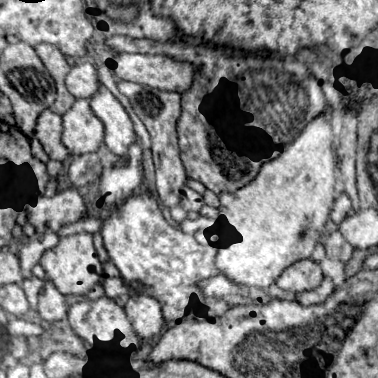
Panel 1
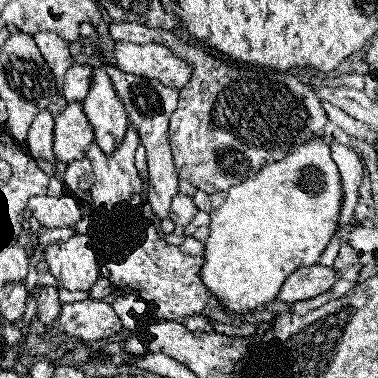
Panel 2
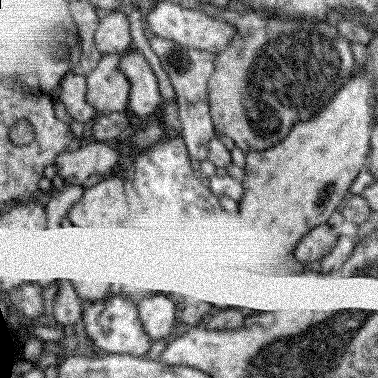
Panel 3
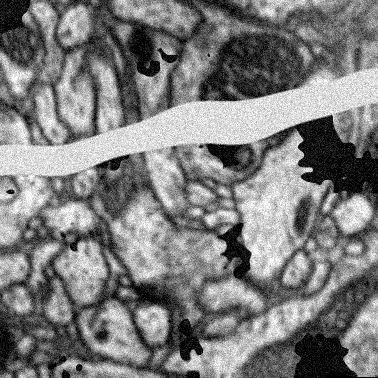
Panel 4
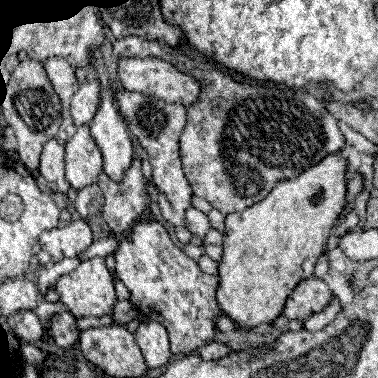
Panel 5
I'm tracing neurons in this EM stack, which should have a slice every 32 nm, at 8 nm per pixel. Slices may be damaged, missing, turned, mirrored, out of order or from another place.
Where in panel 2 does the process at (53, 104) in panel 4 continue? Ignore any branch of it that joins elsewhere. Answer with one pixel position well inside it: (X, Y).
(40, 140)

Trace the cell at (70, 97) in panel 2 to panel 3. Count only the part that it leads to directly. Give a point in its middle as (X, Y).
(113, 37)

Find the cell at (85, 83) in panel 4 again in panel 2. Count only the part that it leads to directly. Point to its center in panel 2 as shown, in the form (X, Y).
(73, 134)

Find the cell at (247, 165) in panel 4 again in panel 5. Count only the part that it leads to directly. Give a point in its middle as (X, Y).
(241, 138)

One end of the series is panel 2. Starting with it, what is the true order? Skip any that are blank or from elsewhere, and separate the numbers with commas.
2, 5, 1, 3, 4

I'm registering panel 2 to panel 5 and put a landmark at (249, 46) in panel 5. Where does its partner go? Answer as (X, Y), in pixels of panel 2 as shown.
(241, 27)

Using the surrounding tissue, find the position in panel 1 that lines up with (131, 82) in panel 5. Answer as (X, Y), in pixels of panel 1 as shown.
(124, 73)

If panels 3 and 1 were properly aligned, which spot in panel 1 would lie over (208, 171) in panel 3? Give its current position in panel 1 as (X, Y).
(180, 217)

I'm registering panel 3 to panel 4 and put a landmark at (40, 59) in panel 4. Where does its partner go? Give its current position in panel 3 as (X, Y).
(76, 56)

